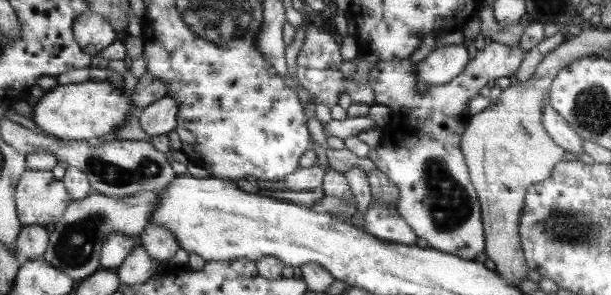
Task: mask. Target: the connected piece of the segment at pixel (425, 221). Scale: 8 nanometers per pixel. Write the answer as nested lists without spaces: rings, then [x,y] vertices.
[[[491,42],[486,45],[483,51],[476,53],[475,59],[470,61],[470,64],[466,66],[466,69],[455,80],[443,85],[427,84],[427,88],[423,92],[417,90],[418,79],[416,78],[415,69],[410,64],[409,60],[378,61],[378,65],[370,72],[368,84],[375,92],[375,103],[379,103],[391,109],[392,126],[384,127],[381,145],[379,145],[378,149],[371,149],[368,153],[368,157],[375,163],[379,170],[383,171],[383,173],[397,185],[397,189],[399,189],[399,202],[397,202],[398,213],[406,219],[411,228],[414,229],[414,232],[418,234],[418,237],[427,240],[427,247],[474,261],[480,253],[486,251],[486,233],[482,219],[482,203],[478,199],[478,191],[475,189],[474,183],[470,180],[469,166],[466,164],[465,154],[462,152],[461,147],[462,137],[463,133],[466,132],[466,126],[472,116],[472,112],[475,110],[475,95],[478,95],[480,92],[486,92],[486,84],[489,80],[497,80],[504,77],[510,78],[512,75],[515,75],[525,58],[526,52],[527,51],[522,50],[519,46],[507,47],[507,45],[502,45],[501,43]]]

